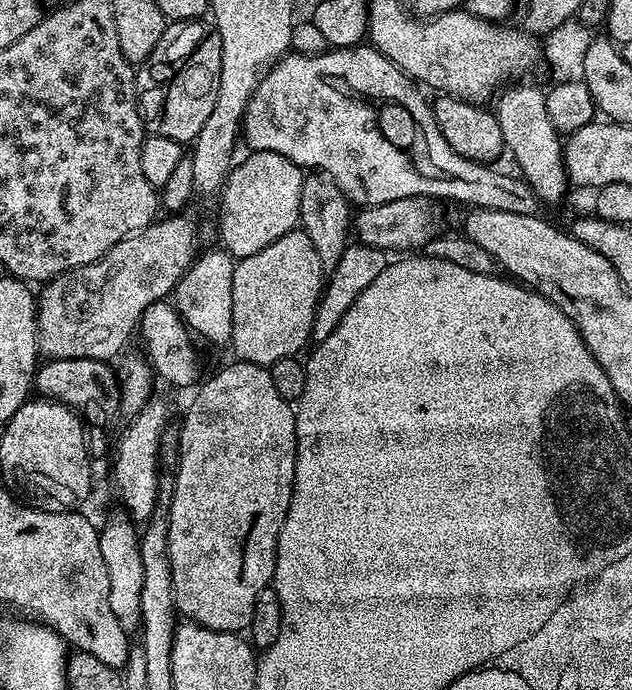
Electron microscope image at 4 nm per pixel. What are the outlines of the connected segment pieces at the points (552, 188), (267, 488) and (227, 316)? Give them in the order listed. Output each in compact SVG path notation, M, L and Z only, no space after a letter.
M512 82L495 97L494 111L498 126L502 126L504 147L516 159L519 175L536 192L545 205L556 204L570 189L568 170L564 167L561 133L556 131L546 110L546 92L536 84Z
M236 360L231 363L226 365L221 372L214 373L208 381L205 379L195 389L195 392L197 391L196 397L193 398L192 405L189 406L188 413L184 416L184 425L178 428L178 463L174 468L172 499L166 508L168 513L168 557L174 578L177 613L185 621L201 624L210 630L243 633L252 620L254 602L258 602L258 594L262 594L262 590L273 583L276 575L278 534L282 530L282 522L286 522L286 514L290 510L290 498L294 486L296 413L293 405L284 400L282 394L278 394L271 371L265 365L247 364L244 360Z
M223 249L201 253L174 289L174 306L197 336L212 344L227 345L233 330L233 270L235 259Z

